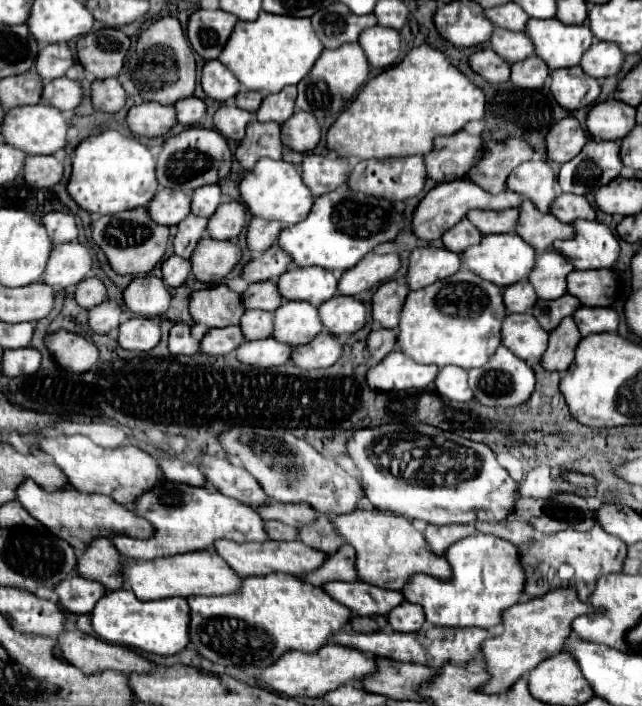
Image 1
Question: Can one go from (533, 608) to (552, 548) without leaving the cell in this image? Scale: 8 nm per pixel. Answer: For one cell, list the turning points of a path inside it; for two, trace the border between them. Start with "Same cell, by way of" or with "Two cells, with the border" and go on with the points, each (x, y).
Two cells, with the border (524, 598), (543, 597), (557, 588), (573, 587), (577, 589), (578, 597), (583, 602), (590, 603)

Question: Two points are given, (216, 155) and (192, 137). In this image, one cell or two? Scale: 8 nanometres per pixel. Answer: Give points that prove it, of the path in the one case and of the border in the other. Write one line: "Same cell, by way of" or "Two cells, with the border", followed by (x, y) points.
Same cell, by way of (213, 148), (197, 132)

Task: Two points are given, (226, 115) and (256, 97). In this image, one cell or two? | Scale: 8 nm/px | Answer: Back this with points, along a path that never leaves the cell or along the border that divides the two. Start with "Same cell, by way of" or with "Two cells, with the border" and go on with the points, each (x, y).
Two cells, with the border (232, 103), (241, 108), (241, 110), (246, 110), (247, 112), (250, 112), (254, 115)

